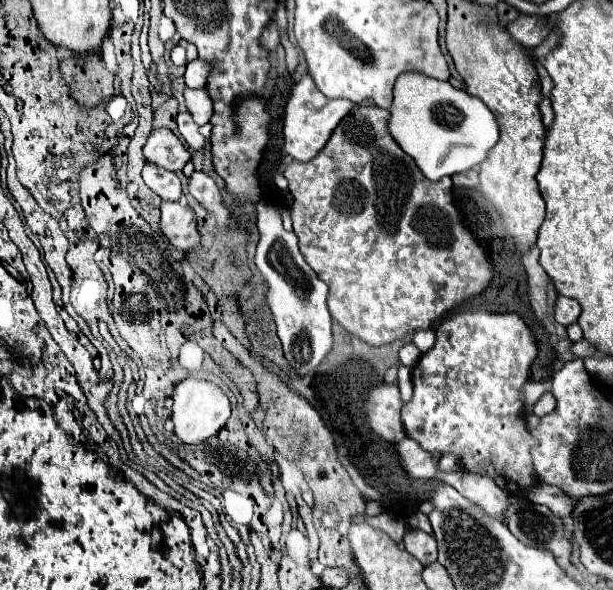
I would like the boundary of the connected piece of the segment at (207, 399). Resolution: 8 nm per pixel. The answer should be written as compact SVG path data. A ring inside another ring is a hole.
M188 378L182 380L172 394L172 424L174 424L174 434L182 444L200 444L218 434L226 420L230 418L230 400L228 396L208 380L198 380L198 378Z

